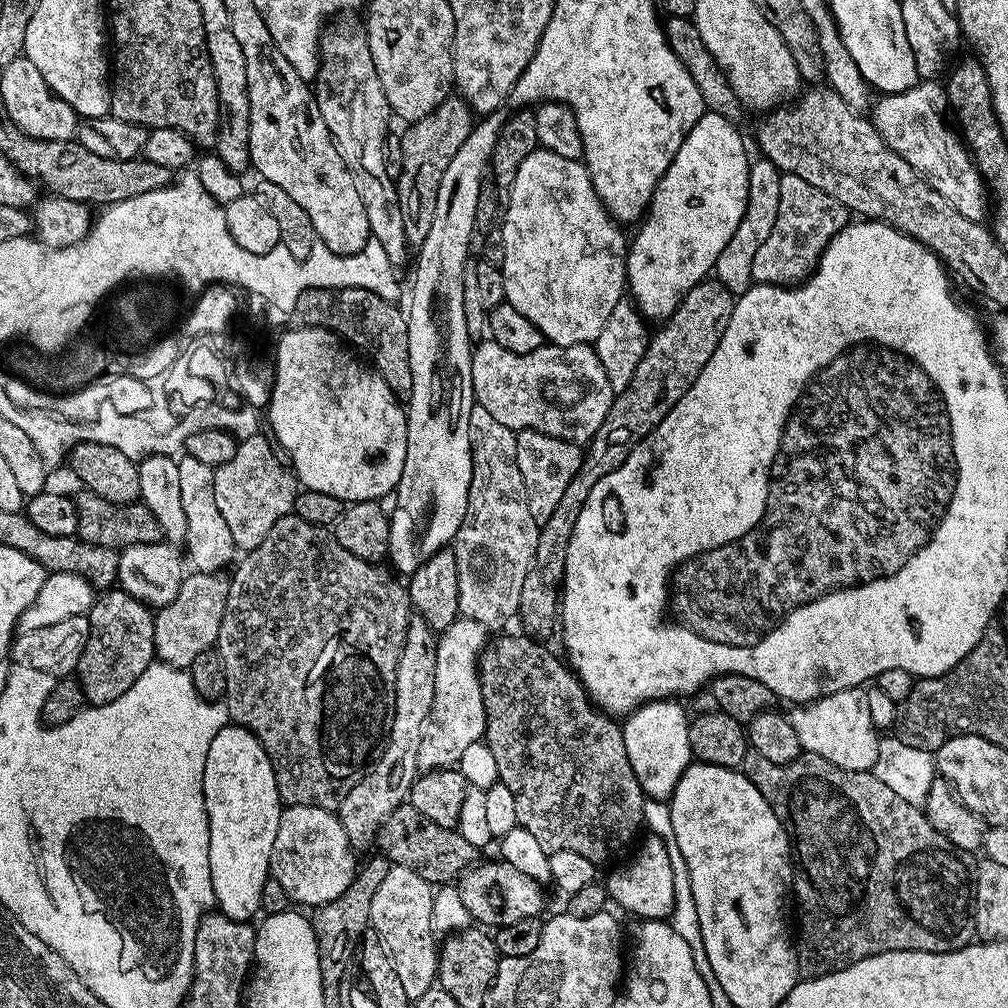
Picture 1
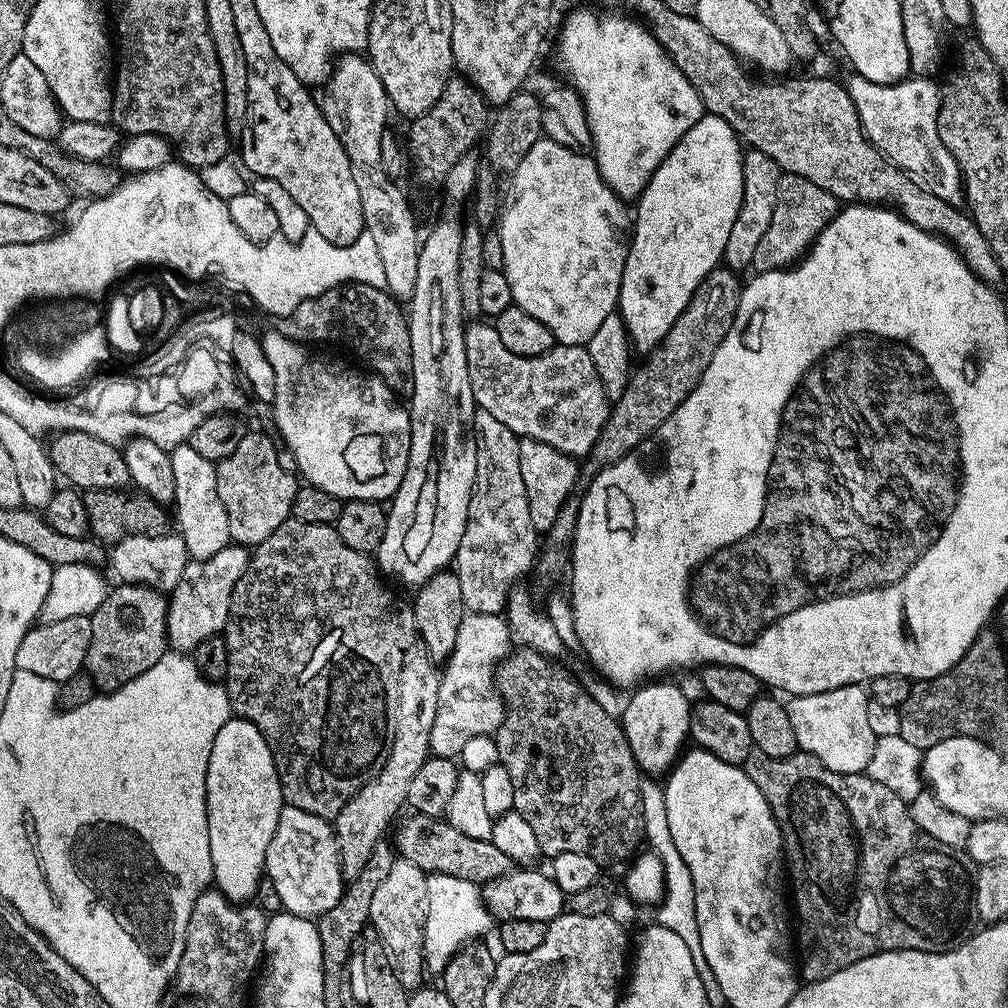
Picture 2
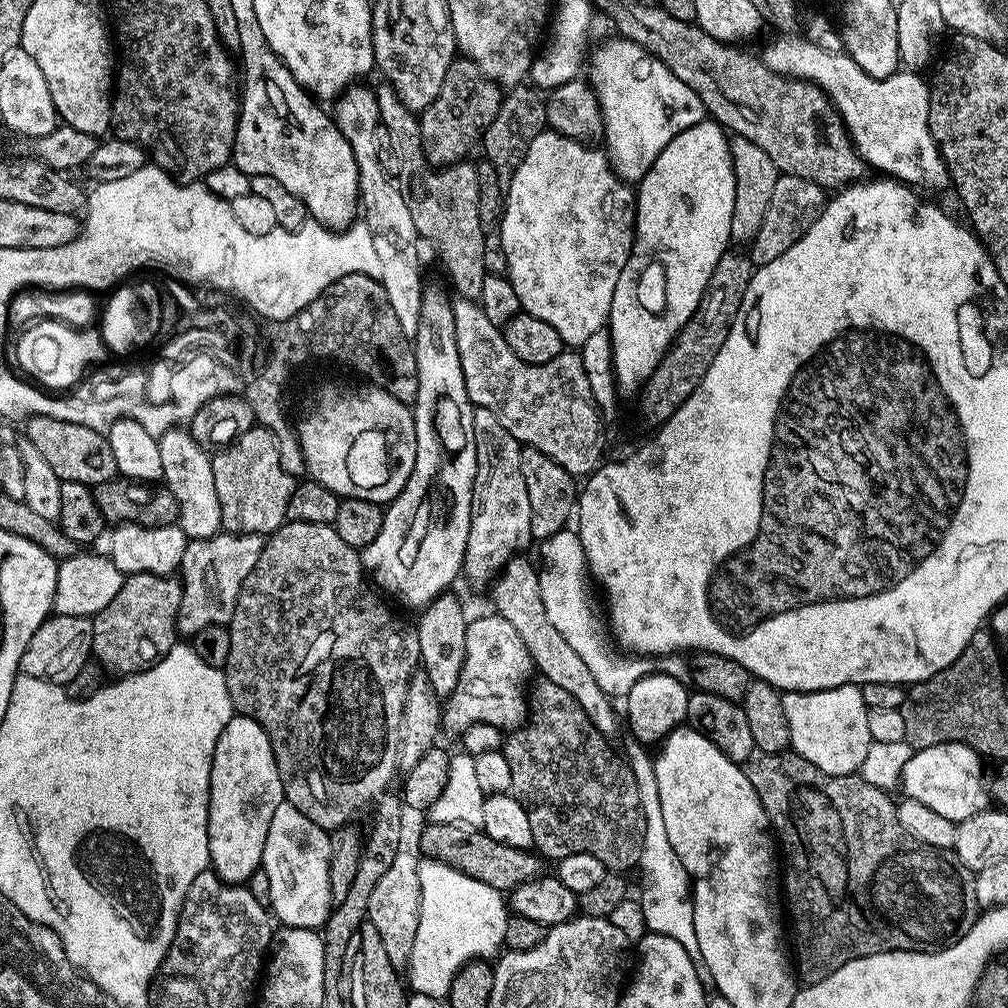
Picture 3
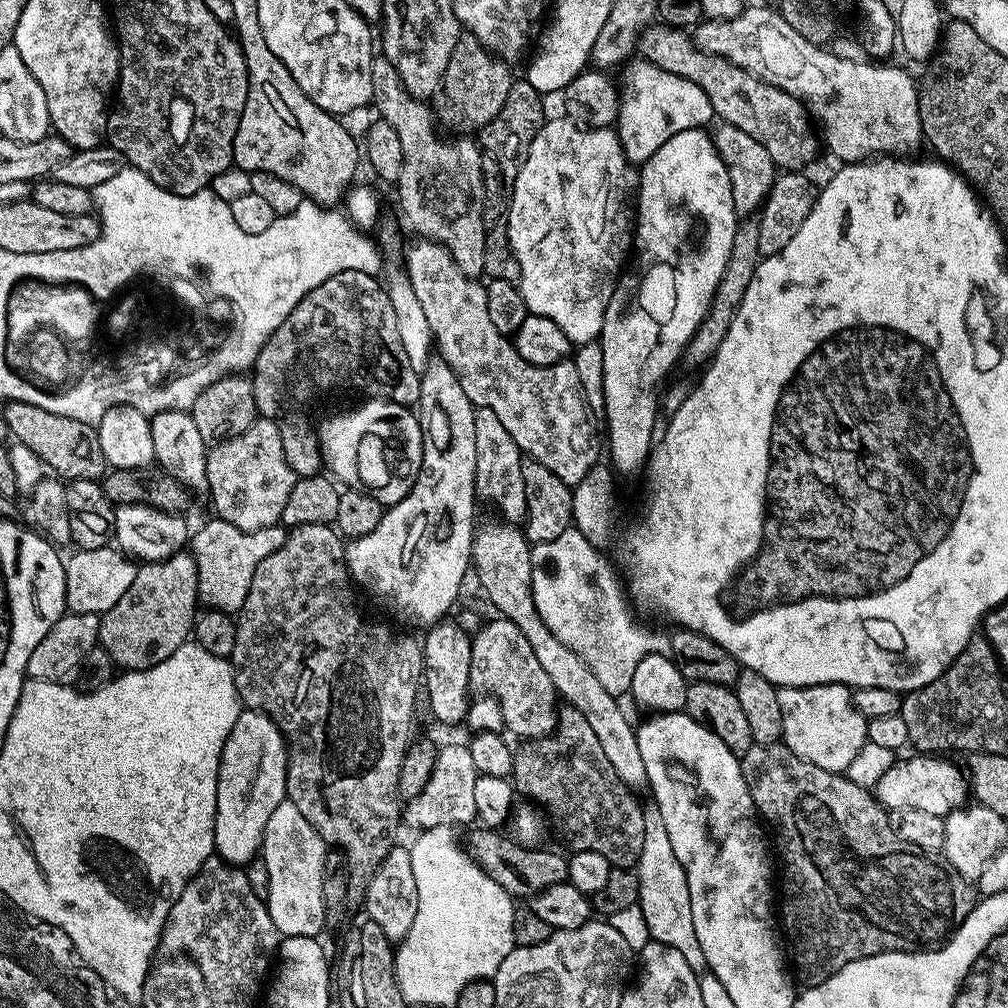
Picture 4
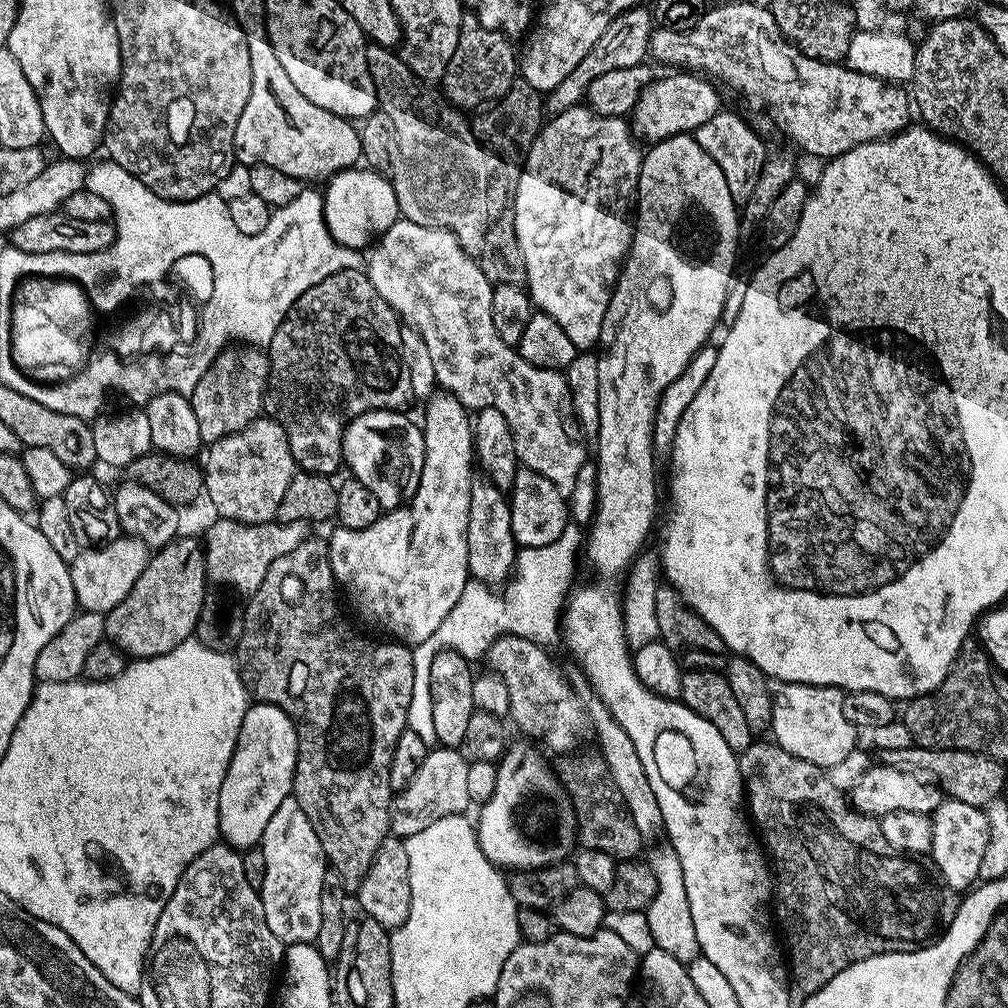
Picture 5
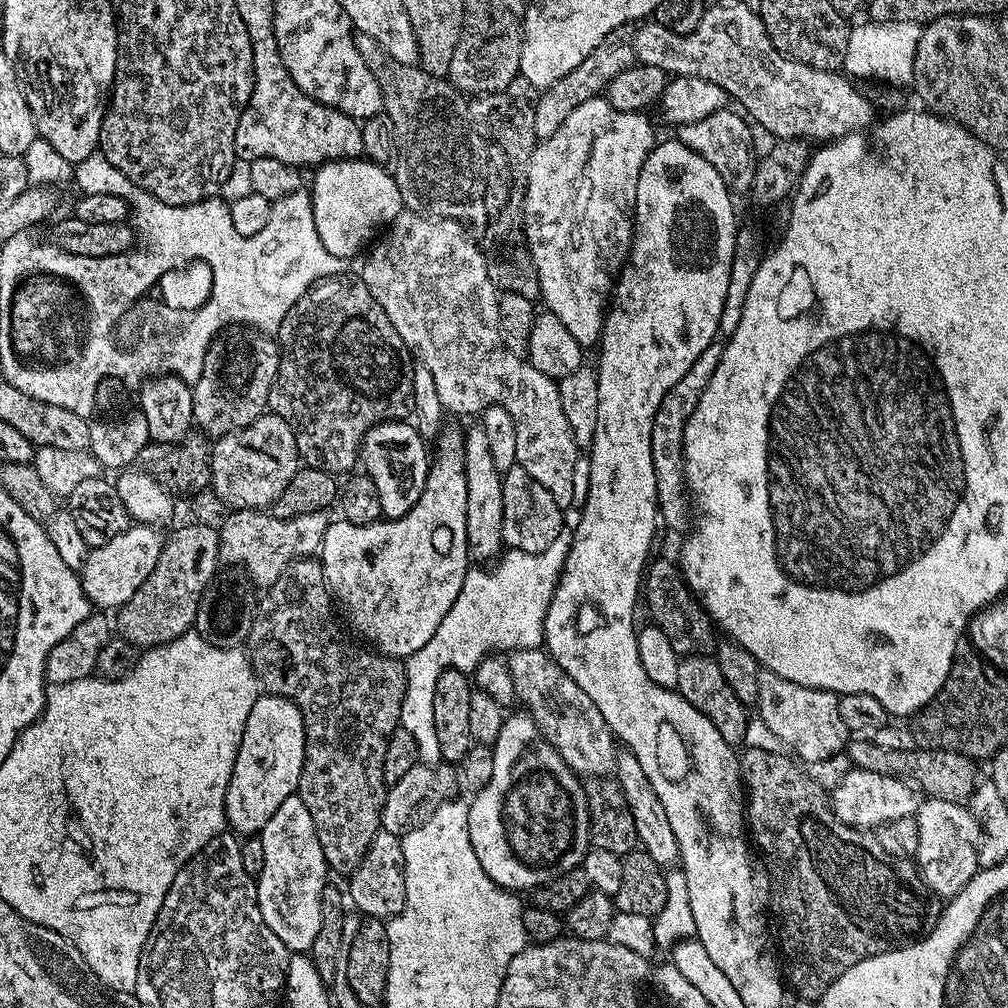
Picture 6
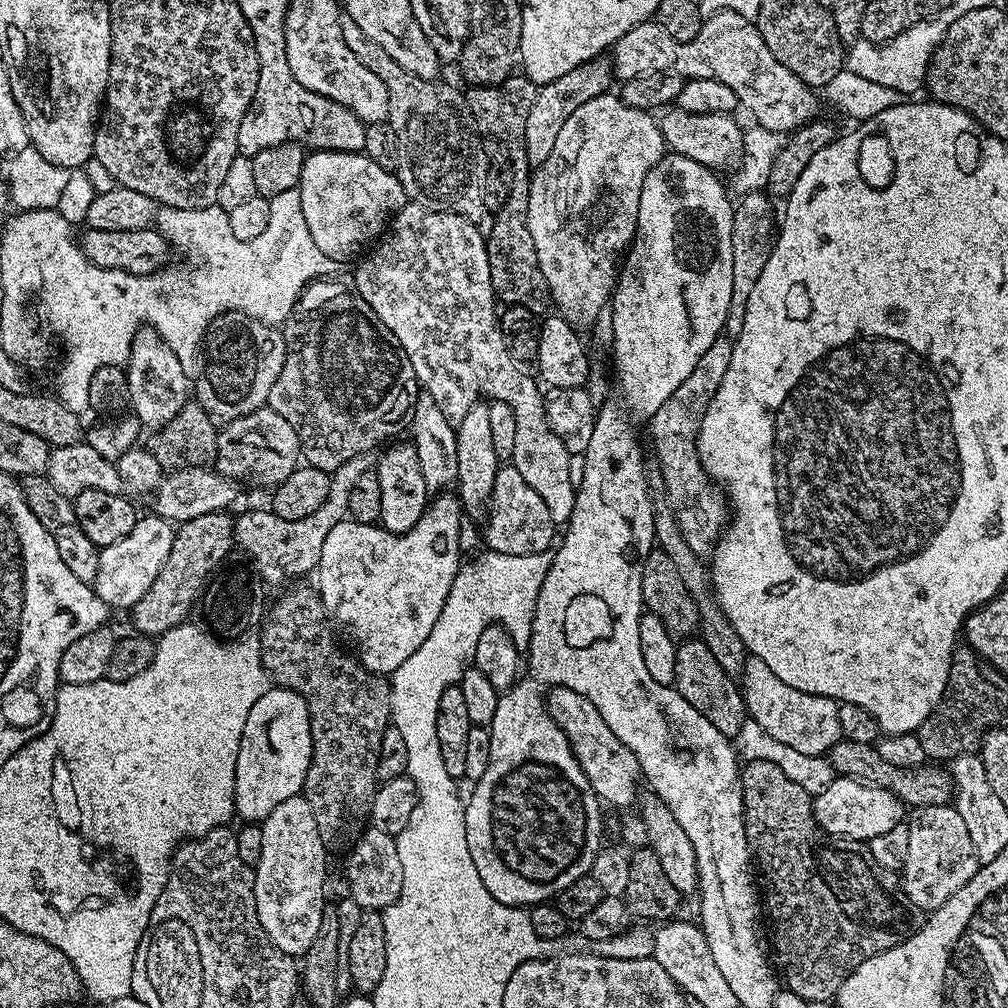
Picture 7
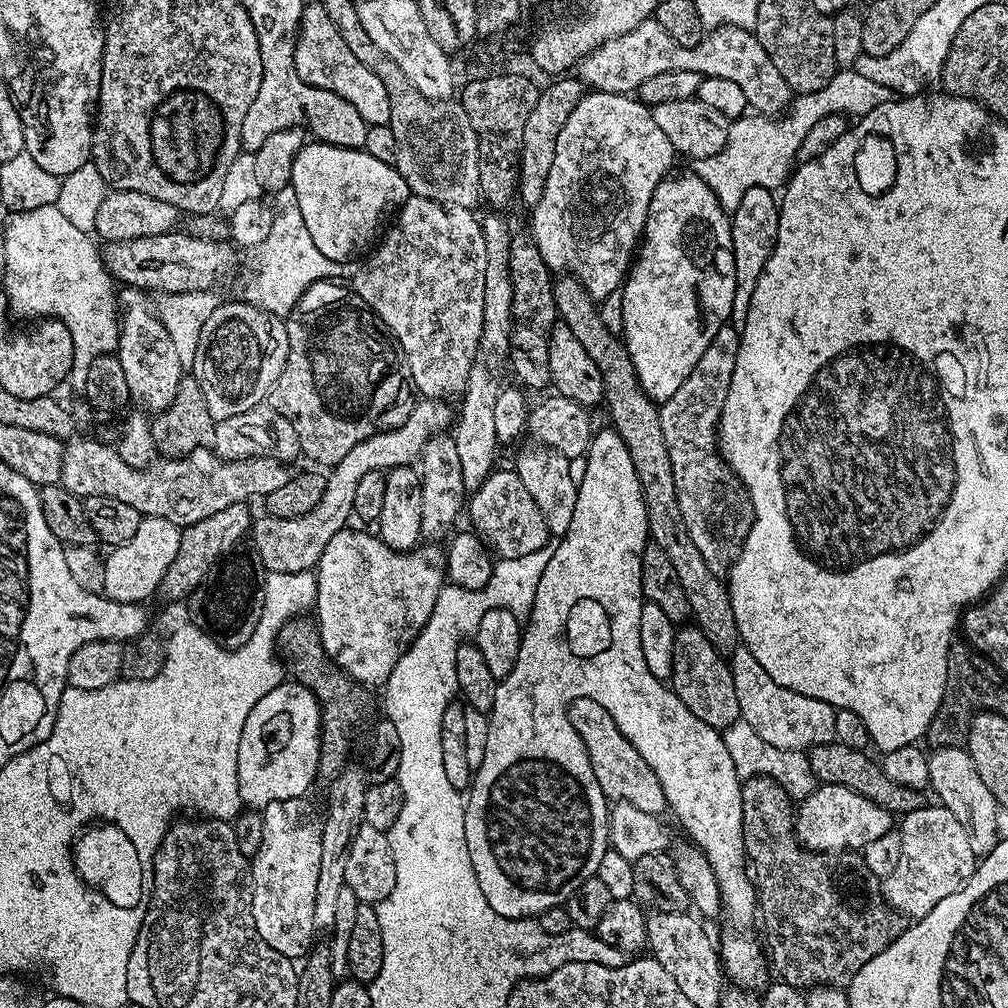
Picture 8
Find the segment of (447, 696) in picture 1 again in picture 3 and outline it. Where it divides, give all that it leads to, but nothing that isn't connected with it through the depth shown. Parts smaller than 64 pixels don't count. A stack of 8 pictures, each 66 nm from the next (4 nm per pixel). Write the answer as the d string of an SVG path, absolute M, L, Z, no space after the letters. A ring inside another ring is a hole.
M495 614L469 619L466 630L466 656L458 686L447 697L442 708L442 724L456 734L468 727L486 723L501 730L515 730L526 720L526 684L524 679L533 675L534 665L526 642L518 630Z

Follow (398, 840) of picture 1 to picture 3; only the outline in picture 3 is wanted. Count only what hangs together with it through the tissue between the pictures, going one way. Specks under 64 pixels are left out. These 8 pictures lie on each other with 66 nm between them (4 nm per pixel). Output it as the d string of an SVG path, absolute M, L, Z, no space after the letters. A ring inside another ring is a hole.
M425 823L420 832L419 851L425 857L436 857L449 864L452 868L459 868L470 878L478 882L486 882L486 886L501 890L517 888L537 879L541 875L541 857L535 851L527 848L506 846L494 838L490 838L479 828L469 828L464 824L433 824Z

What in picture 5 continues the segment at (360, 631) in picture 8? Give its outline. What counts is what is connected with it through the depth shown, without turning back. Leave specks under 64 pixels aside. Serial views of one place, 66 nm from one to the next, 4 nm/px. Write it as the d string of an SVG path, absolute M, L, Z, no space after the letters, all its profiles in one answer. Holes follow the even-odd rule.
M443 390L437 391L435 395L429 397L424 408L424 420L422 419L422 431L424 433L424 465L422 466L422 478L418 482L418 490L412 495L411 500L406 504L401 504L398 508L385 511L374 522L374 526L363 528L355 532L349 528L337 527L336 533L332 537L327 537L328 557L330 558L331 572L334 574L337 585L348 595L348 600L369 620L372 624L377 624L380 628L385 628L389 632L391 639L396 642L403 642L409 646L415 646L426 642L438 626L454 610L454 602L462 598L462 590L469 582L468 559L466 558L466 522L470 514L470 486L474 479L474 441L472 439L472 420L470 419L469 409L465 408L459 398L453 396L450 392Z

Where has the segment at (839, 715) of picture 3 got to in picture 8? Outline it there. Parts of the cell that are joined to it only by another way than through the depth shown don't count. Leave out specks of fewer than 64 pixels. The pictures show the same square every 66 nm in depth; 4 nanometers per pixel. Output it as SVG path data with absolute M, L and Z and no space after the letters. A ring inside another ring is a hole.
M738 646L730 653L730 667L734 690L738 690L738 706L742 719L758 732L758 736L771 745L782 748L811 750L820 744L835 741L835 716L837 709L818 698L806 698L794 690L786 690L762 670L758 658L750 650Z

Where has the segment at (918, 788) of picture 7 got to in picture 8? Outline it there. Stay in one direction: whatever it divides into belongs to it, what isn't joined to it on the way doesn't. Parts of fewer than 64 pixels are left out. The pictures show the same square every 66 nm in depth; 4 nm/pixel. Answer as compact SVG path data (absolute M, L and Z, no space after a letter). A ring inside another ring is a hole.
M833 742L830 744L820 744L817 748L811 749L807 753L810 766L813 768L813 774L816 775L820 784L837 784L846 786L882 806L887 812L893 814L903 814L913 812L919 808L925 807L925 793L908 788L905 785L899 785L893 779L888 778L883 772L881 765L876 760L872 761L868 757L867 751L852 749L850 746L844 746Z

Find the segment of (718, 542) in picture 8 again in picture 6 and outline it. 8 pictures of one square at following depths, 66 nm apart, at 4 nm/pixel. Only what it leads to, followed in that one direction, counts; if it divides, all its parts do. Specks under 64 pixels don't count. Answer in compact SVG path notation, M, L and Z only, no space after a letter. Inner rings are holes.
M713 342L698 354L694 366L674 382L674 386L662 398L662 406L658 406L658 414L654 414L654 426L650 430L650 450L654 462L654 482L656 483L656 503L658 516L668 528L681 534L690 528L690 493L684 475L684 431L690 414L694 414L694 406L698 406L698 398L702 398L702 390L710 386L710 378L714 378L714 370L718 370L718 362L724 353L724 344Z

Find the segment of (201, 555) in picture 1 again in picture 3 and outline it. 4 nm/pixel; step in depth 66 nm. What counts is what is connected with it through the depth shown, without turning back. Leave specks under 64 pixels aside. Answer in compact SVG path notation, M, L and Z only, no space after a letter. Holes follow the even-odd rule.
M187 427L166 429L157 439L162 457L163 483L174 494L180 511L179 526L189 540L205 540L222 528L222 506L218 506L218 490L214 490L214 470L209 449L203 448Z

